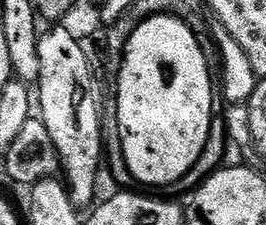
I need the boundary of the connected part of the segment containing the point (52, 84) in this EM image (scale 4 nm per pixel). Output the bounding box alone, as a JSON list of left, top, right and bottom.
[37,24,105,208]

